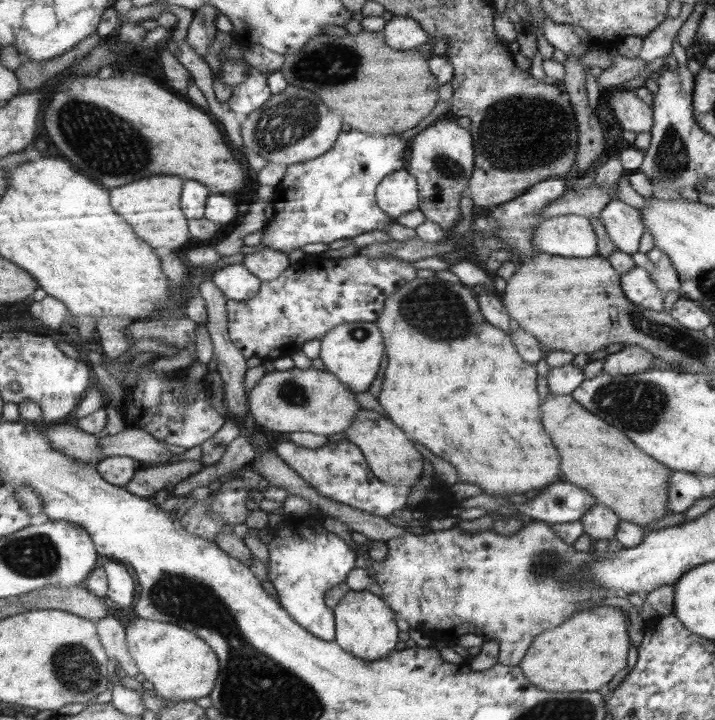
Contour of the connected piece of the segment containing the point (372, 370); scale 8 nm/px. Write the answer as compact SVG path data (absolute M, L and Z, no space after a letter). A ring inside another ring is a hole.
M349 322L332 329L320 339L320 360L326 371L335 376L346 387L355 393L369 391L372 382L380 372L382 358L384 358L385 343L383 333L375 322Z

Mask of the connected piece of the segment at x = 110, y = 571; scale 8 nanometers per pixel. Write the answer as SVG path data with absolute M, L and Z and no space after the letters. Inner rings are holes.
M108 560L102 561L102 568L105 570L108 579L107 598L114 605L120 608L130 607L134 602L134 578L128 574L126 565L120 562Z

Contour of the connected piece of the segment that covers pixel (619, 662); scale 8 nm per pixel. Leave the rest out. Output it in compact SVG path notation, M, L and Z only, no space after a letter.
M601 605L574 614L562 625L536 637L519 666L542 690L552 692L604 691L607 684L626 668L628 628L619 607Z

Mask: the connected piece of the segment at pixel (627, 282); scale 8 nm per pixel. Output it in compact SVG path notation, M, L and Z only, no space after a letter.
M637 266L630 272L624 272L622 283L624 294L636 306L664 311L665 295L662 294L646 269Z

